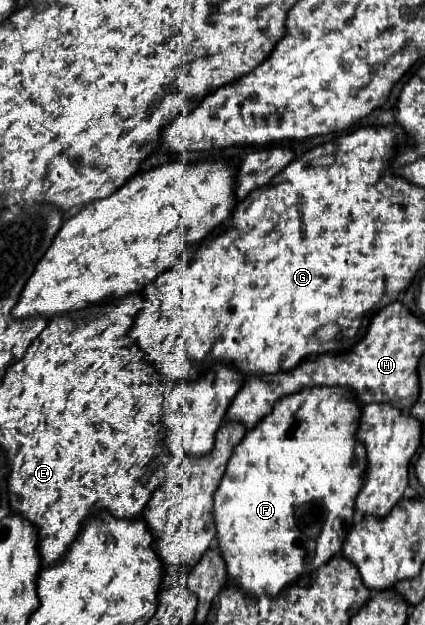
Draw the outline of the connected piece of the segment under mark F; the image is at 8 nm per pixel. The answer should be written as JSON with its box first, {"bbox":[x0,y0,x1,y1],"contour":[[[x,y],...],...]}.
{"bbox":[213,386,365,600],"contour":[[[325,386],[305,388],[305,390],[297,392],[297,394],[281,398],[273,406],[273,412],[269,416],[265,416],[253,430],[249,430],[245,434],[245,438],[241,440],[241,444],[235,448],[233,458],[227,464],[225,476],[223,476],[223,480],[221,480],[221,484],[219,484],[217,492],[215,492],[213,520],[215,520],[215,530],[217,530],[217,544],[219,544],[221,556],[223,556],[225,566],[227,566],[227,576],[247,596],[265,598],[265,600],[275,598],[289,584],[293,584],[299,576],[317,570],[321,564],[329,562],[333,556],[339,554],[341,540],[345,540],[347,530],[353,526],[355,496],[357,496],[357,492],[359,492],[359,488],[363,484],[363,472],[365,472],[365,448],[355,440],[355,430],[359,426],[359,416],[361,416],[361,408],[353,402],[353,396],[349,394],[349,390],[343,390],[343,388],[325,388]]]}

